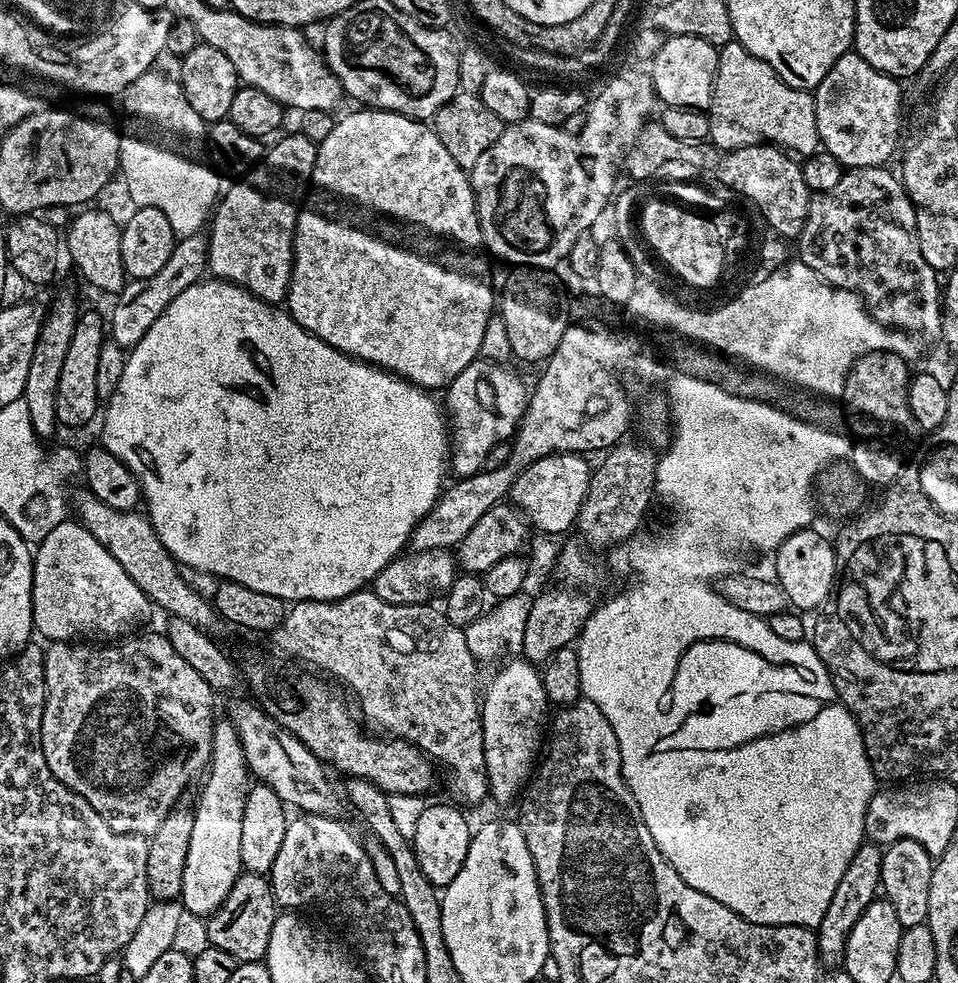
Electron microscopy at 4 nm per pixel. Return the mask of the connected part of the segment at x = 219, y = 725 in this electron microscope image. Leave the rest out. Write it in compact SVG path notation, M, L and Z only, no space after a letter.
M220 718L212 726L212 759L203 777L204 789L200 792L200 805L194 808L194 830L190 830L190 850L186 850L186 870L182 870L182 890L178 897L183 911L192 916L207 918L226 902L226 894L240 877L240 843L242 842L242 814L246 810L246 798L250 787L250 773L246 754L238 736L238 730L227 718Z

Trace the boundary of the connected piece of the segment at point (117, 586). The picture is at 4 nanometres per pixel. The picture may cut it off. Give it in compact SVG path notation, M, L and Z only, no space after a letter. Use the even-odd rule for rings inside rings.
M57 522L54 530L50 530L50 534L46 534L46 538L39 541L38 547L34 552L32 562L32 626L37 633L40 632L45 636L45 641L55 642L57 640L67 640L69 642L79 641L81 638L96 638L92 636L104 636L100 638L128 638L137 631L136 628L148 616L148 608L150 609L150 601L146 594L142 594L142 590L138 590L138 586L134 586L134 582L130 578L130 574L126 574L126 570L122 570L122 566L118 566L118 562L114 562L114 558L102 546L102 542L98 542L98 538L94 538L94 534L90 534L90 530L86 530L83 524L79 522L71 522L72 524L63 524Z

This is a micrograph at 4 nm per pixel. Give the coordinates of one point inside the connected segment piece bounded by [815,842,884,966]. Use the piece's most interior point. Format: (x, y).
(860, 885)

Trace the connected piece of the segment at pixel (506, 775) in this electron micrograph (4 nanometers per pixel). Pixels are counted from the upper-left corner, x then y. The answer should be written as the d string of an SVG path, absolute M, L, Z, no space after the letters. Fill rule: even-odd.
M523 658L508 661L509 664L489 682L489 692L487 688L483 693L480 710L486 770L490 774L488 791L491 799L500 804L515 801L529 783L534 764L524 760L524 755L532 756L536 751L537 755L541 751L542 729L546 724L544 711L550 708L541 673Z

